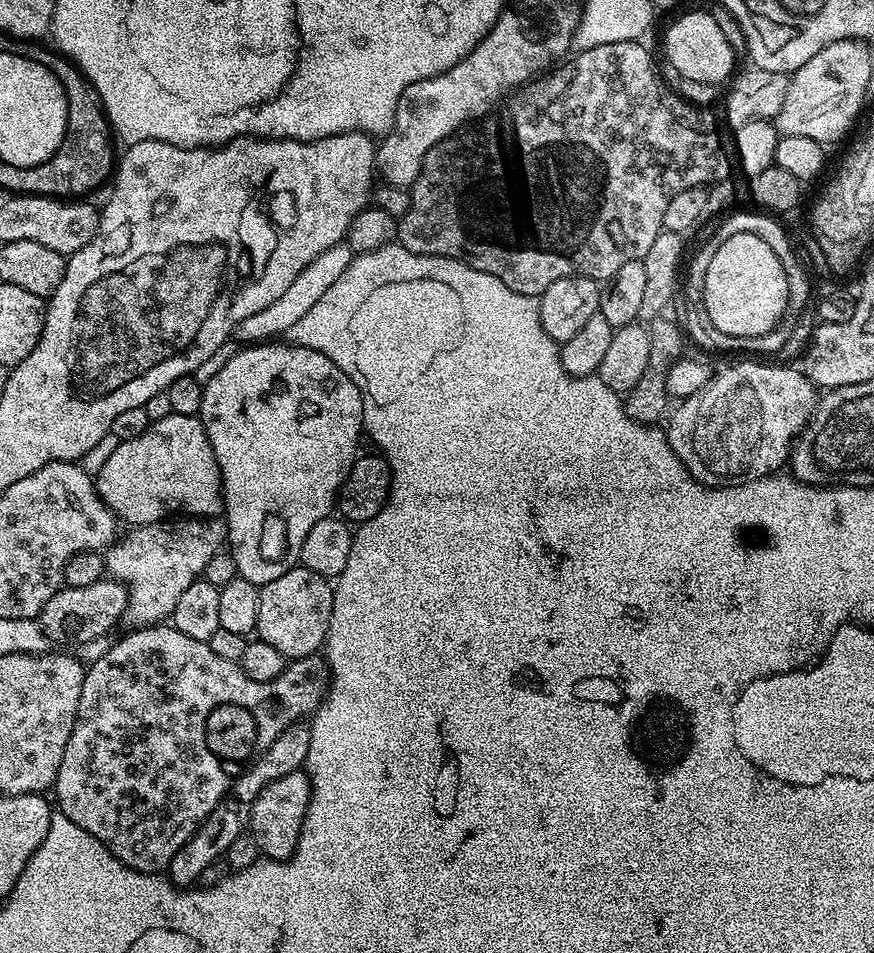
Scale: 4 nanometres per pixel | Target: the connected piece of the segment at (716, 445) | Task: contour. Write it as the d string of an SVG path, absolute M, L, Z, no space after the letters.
M732 364L717 371L707 386L693 396L679 401L672 425L667 425L668 441L686 466L692 479L711 488L746 486L755 480L771 477L790 460L793 443L808 425L818 403L818 389L799 367L783 368L776 364Z

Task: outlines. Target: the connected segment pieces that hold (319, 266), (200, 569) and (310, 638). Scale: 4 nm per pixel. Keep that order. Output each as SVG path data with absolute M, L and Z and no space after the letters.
M346 242L330 246L330 250L318 254L318 258L314 258L314 262L310 262L310 266L306 266L302 274L294 278L294 282L290 282L286 294L282 294L278 302L270 302L266 310L258 310L258 314L250 314L250 318L242 318L242 322L238 322L234 333L237 345L251 346L283 337L290 330L290 326L294 326L298 318L303 318L306 310L310 310L310 306L314 306L314 302L318 302L318 298L322 298L322 294L326 294L326 290L330 290L330 286L334 286L338 278L342 278L342 273L346 271L346 266L350 266L353 255L352 247Z
M169 518L153 524L137 524L127 531L108 545L104 566L111 579L127 587L126 620L136 628L167 621L186 586L203 577L206 562L226 544L226 524L220 518Z
M303 566L291 568L286 574L276 576L274 582L260 588L255 635L270 642L270 646L289 661L317 655L328 639L333 595L329 577L314 574L314 570Z

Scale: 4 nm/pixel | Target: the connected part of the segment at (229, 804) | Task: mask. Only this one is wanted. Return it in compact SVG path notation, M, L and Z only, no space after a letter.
M307 723L291 724L282 734L278 734L276 741L262 755L247 765L239 776L235 777L230 792L233 797L236 795L238 799L244 800L244 804L240 800L225 798L218 806L214 806L214 810L205 818L202 826L198 826L196 833L188 839L186 846L182 850L178 850L178 854L174 854L174 858L168 863L166 869L168 879L177 886L195 885L200 879L202 870L205 870L215 860L227 857L230 842L234 842L234 838L241 836L246 828L245 802L258 798L258 794L262 794L262 790L266 786L270 786L270 782L291 772L301 771L308 763L309 754L310 727Z

